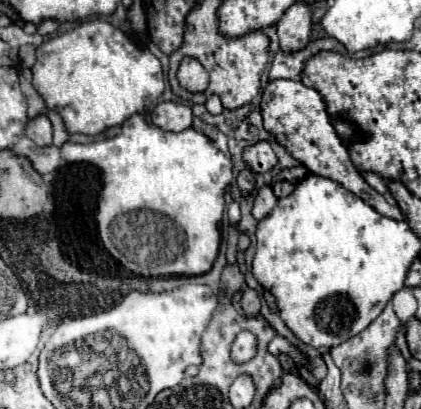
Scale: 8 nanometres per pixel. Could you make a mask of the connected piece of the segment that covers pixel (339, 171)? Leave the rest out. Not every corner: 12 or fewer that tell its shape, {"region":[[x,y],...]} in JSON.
{"region":[[269,81],[265,129],[311,173],[341,183],[381,215],[395,201],[365,183],[315,89]]}

